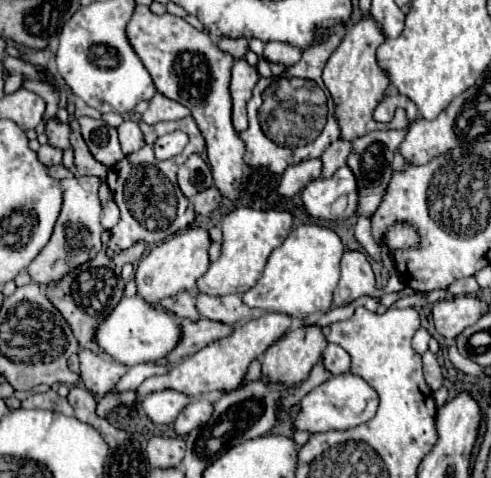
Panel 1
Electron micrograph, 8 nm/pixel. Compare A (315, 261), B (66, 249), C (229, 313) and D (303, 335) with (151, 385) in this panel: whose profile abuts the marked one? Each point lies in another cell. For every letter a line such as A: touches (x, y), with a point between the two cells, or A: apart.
A: touches (281, 313)
B: apart
C: touches (245, 320)
D: touches (276, 339)

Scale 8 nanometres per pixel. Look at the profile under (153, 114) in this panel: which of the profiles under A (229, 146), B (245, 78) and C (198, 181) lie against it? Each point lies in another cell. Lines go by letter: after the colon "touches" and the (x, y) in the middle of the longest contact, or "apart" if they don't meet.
A: touches (175, 101)
B: apart
C: apart

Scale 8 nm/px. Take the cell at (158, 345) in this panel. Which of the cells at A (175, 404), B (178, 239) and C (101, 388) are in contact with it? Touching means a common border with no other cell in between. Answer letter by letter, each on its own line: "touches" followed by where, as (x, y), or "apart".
A: apart
B: touches (147, 301)
C: touches (117, 361)

